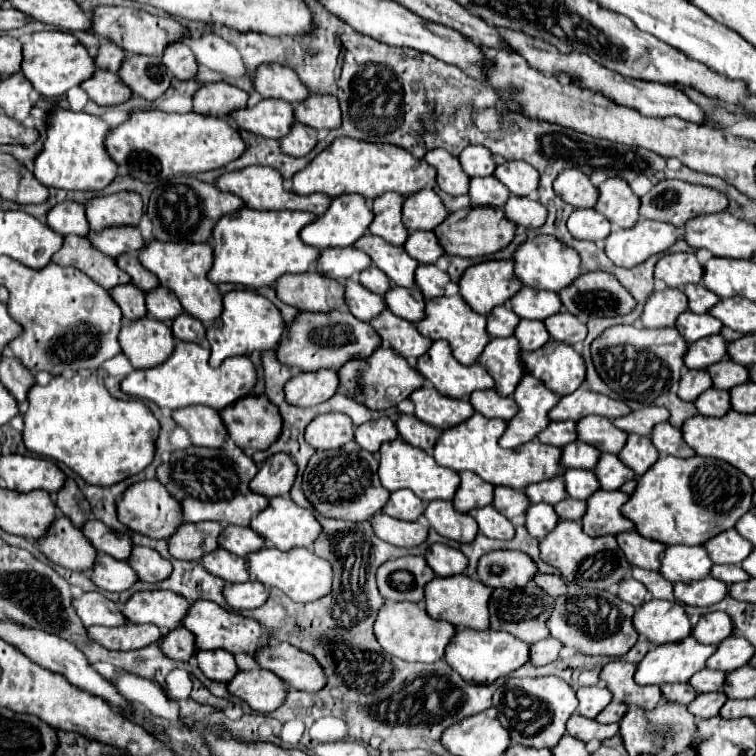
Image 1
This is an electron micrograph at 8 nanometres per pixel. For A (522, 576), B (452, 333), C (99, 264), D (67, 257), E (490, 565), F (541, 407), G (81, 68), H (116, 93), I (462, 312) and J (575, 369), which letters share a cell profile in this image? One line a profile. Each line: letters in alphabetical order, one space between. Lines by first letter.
A E
B I
C D
F
G
H
J

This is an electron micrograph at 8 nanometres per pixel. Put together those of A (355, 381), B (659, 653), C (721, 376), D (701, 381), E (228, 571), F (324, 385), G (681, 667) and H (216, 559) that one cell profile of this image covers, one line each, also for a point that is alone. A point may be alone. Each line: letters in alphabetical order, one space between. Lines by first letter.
A
B G
C
D
E H
F

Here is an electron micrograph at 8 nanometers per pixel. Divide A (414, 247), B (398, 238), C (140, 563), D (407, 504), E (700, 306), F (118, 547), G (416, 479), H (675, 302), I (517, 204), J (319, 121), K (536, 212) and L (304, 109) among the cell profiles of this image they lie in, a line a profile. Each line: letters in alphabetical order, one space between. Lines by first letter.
A
B
C
D
E
F
G
H
I K
J L

